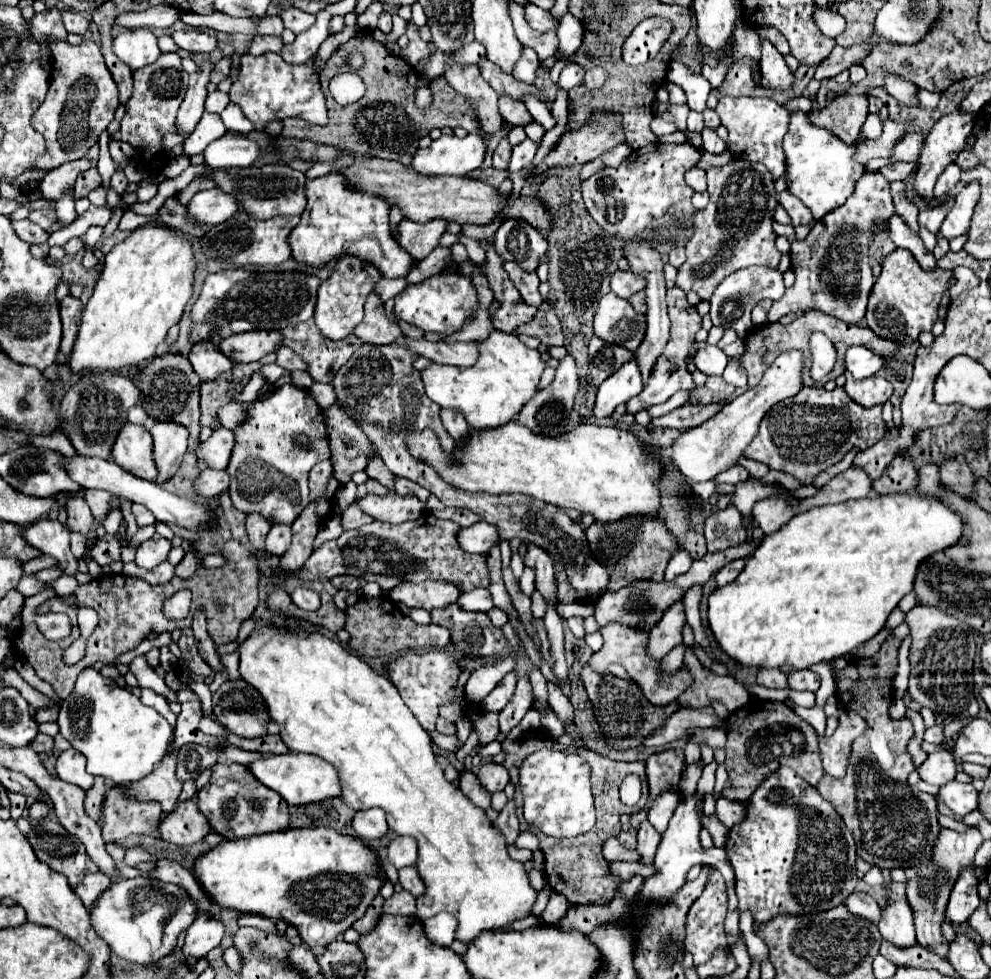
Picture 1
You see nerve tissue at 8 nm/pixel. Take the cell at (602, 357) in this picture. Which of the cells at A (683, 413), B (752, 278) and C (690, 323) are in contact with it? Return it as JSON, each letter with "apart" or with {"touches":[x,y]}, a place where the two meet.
{"A":"apart","B":"apart","C":"apart"}

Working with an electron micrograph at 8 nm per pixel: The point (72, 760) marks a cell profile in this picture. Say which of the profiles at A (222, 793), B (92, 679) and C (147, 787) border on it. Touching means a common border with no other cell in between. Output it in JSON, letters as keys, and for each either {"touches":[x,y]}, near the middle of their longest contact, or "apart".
{"A":"apart","B":{"touches":[85,760]},"C":"apart"}

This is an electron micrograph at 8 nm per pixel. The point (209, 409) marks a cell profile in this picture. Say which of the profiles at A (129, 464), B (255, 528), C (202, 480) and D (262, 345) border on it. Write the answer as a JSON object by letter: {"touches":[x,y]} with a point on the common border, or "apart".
{"A":"apart","B":"apart","C":"apart","D":{"touches":[247,362]}}

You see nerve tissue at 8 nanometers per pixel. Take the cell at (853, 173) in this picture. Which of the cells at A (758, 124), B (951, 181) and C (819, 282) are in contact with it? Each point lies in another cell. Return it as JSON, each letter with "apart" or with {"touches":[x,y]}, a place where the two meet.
{"A":{"touches":[782,142]},"B":"apart","C":{"touches":[844,200]}}

